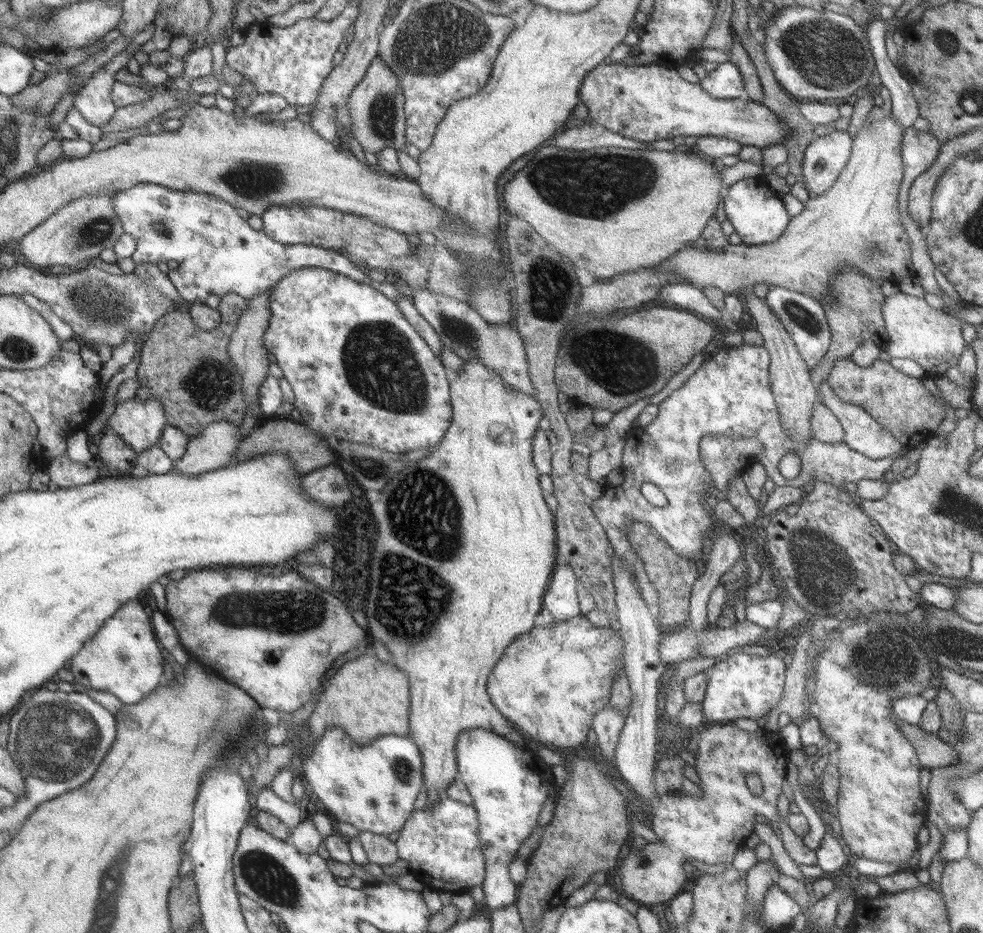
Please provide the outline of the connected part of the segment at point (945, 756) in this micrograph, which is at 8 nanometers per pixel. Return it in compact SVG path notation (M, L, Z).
M894 713L891 714L891 721L910 741L920 758L920 764L926 769L931 771L936 767L945 767L959 761L957 750L953 748L952 743L942 741L938 734L926 732L918 725L908 724Z

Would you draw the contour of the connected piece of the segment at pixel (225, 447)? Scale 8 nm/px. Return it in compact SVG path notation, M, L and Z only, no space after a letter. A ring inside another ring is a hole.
M230 421L213 422L203 433L190 438L187 452L175 462L173 470L190 476L235 462L238 445L243 440L239 433L239 425Z

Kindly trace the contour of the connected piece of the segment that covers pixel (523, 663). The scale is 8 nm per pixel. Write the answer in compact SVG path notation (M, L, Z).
M585 615L556 621L549 627L529 630L516 637L514 642L504 649L498 664L492 669L487 680L487 693L491 701L507 719L511 719L532 738L537 746L559 746L563 749L586 747L592 718L607 708L611 697L612 683L619 668L624 669L625 644L620 630L610 627L597 627Z

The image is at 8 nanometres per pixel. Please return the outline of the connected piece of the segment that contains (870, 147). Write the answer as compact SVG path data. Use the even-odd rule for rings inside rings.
M893 114L879 120L867 118L853 140L851 160L841 176L825 194L811 196L805 202L804 210L799 216L791 217L790 224L778 240L765 245L728 242L721 251L688 246L655 268L675 272L696 289L716 286L726 294L739 297L744 289L754 284L767 284L799 291L822 302L831 280L845 266L861 270L876 282L888 280L898 286L907 276L913 276L910 248L886 248L908 246L906 232L900 232L902 216L898 216L898 190L904 168L900 158L902 130Z

